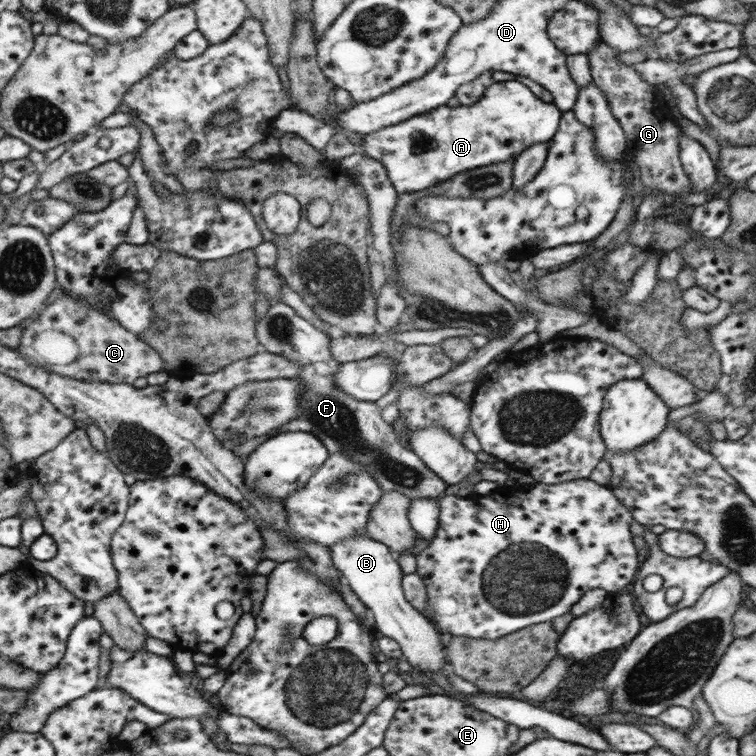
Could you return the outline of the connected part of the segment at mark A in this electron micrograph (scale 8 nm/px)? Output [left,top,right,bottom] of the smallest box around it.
[361,79,562,194]

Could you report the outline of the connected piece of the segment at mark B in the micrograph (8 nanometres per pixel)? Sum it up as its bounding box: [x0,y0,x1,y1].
[330,536,448,674]

